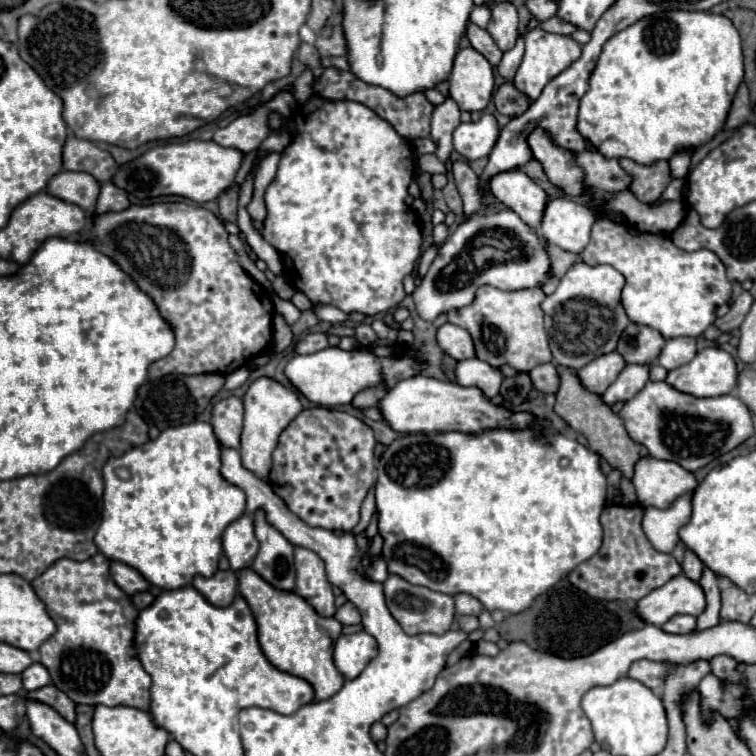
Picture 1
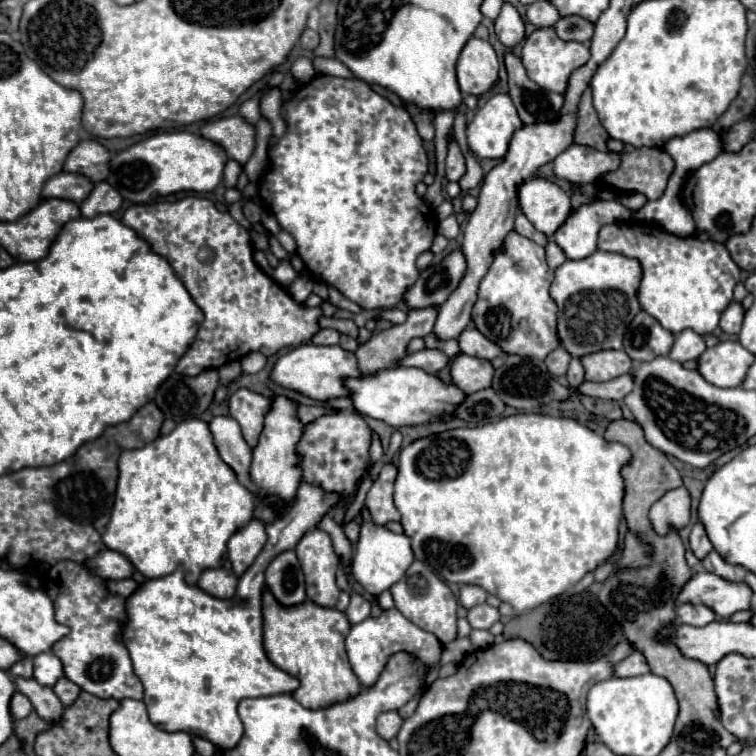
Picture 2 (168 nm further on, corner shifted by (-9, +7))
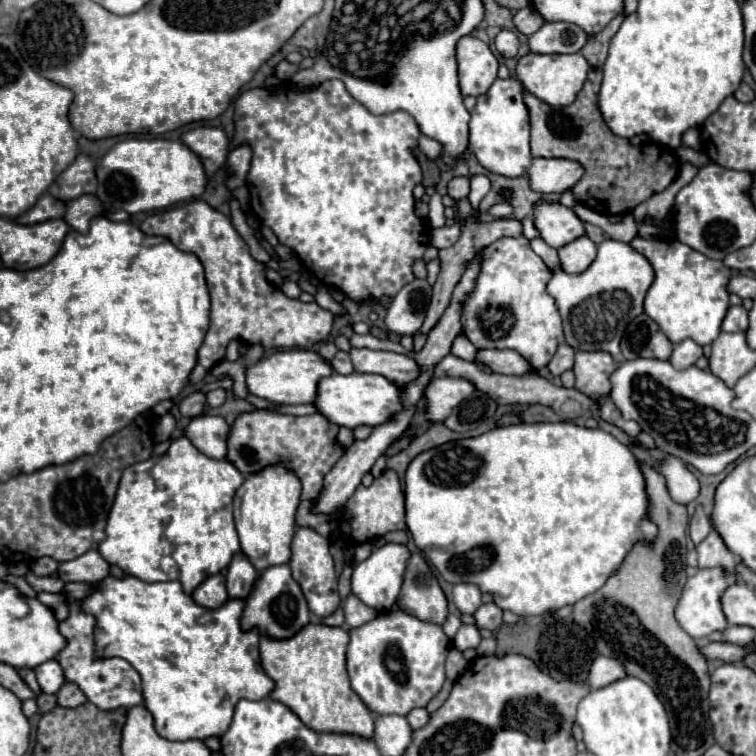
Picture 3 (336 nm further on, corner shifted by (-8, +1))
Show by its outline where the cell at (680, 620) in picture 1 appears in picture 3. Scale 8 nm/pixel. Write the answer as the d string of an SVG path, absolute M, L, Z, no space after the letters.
M712 567L712 569L698 569L698 573L694 577L688 577L682 595L678 599L678 607L676 607L676 619L682 625L682 629L694 637L694 639L704 639L714 631L724 631L728 627L726 615L722 611L722 591L726 591L726 587L738 583L738 573L728 573L722 567Z

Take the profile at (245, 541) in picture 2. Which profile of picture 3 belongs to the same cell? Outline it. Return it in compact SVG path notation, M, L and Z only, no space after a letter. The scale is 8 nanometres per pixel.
M236 553L232 563L228 565L228 597L230 599L246 599L252 591L252 585L256 581L256 569L250 565L250 561Z

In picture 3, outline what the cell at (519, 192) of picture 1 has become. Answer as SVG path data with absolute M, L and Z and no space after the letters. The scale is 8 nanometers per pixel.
M540 203L534 211L534 223L542 239L554 249L560 249L566 243L586 235L584 223L574 215L572 209L560 203Z

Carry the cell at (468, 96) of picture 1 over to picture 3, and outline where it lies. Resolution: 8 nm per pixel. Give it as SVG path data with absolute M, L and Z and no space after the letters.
M472 35L458 39L456 59L462 95L478 97L486 93L490 83L498 77L498 59L484 41Z

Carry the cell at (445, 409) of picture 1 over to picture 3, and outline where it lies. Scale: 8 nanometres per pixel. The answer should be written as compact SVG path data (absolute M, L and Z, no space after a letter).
M332 373L328 377L322 377L318 381L314 407L320 415L330 419L330 423L348 429L354 429L358 425L374 427L378 423L384 423L386 419L390 419L394 413L402 409L398 399L398 385L388 381L386 377L368 375L368 373L350 373L350 375Z

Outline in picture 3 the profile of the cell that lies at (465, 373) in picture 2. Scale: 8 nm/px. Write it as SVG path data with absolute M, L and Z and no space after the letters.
M442 377L442 379L432 379L430 385L424 391L426 399L426 419L430 423L442 423L448 419L452 409L460 405L464 399L468 399L476 387L460 377Z

